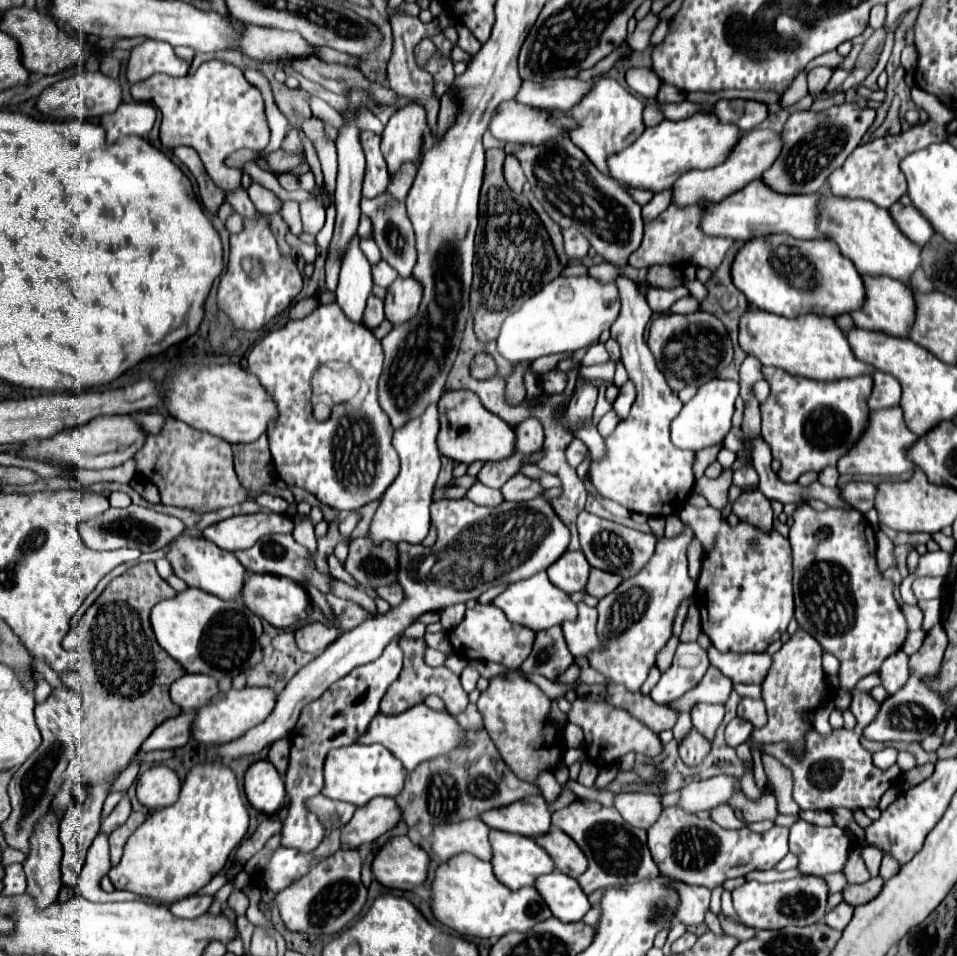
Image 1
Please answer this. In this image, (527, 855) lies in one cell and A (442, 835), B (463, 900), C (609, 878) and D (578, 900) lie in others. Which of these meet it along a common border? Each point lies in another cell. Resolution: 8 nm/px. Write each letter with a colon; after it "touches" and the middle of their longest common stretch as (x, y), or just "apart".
A: touches (490, 845)
B: touches (504, 884)
C: apart
D: touches (543, 874)

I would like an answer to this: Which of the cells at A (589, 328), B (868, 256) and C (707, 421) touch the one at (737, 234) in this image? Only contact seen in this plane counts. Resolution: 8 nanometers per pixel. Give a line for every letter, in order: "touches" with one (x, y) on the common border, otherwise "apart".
A: apart
B: touches (819, 216)
C: apart

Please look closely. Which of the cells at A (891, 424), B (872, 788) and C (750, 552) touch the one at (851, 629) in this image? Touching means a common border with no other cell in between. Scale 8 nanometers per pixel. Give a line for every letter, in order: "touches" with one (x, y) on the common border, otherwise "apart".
A: apart
B: touches (863, 678)
C: touches (792, 576)

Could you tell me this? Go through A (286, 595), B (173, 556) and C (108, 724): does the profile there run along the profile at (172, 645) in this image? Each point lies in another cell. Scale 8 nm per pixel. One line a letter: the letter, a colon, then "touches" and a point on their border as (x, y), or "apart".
A: touches (250, 609)
B: touches (213, 594)
C: touches (155, 636)

